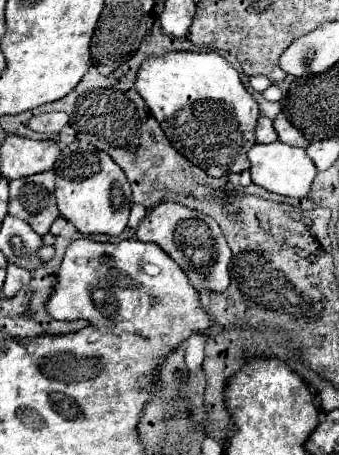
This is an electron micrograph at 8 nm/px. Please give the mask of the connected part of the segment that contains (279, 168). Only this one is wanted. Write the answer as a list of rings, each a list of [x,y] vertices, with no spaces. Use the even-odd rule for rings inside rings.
[[[275,140],[273,144],[253,144],[253,148],[247,152],[247,156],[251,162],[251,166],[249,166],[251,180],[255,184],[263,186],[269,192],[275,192],[281,196],[291,196],[291,198],[303,198],[309,194],[309,188],[311,188],[311,182],[313,182],[317,170],[303,148],[295,148],[295,146]]]

